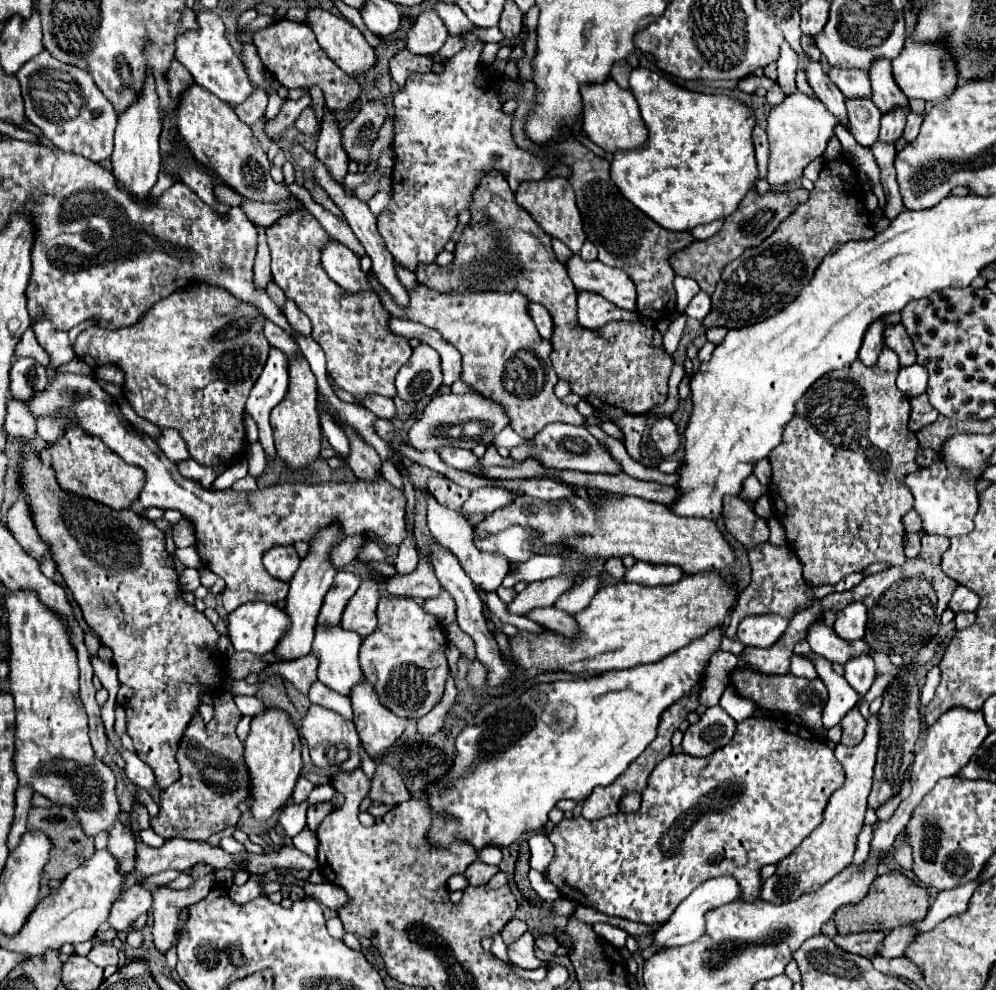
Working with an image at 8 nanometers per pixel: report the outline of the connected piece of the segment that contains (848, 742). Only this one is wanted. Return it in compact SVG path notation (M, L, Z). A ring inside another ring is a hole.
M852 708L850 714L842 718L842 740L840 744L844 746L856 746L862 742L866 730L866 720L858 712L858 708Z

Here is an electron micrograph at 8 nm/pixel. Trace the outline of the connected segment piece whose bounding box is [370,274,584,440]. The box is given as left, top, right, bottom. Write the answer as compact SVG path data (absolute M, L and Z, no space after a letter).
M370 274L370 280L374 284L374 290L380 292L380 300L384 308L398 316L398 318L408 318L414 322L420 322L428 328L438 330L446 342L450 342L460 354L462 354L462 376L460 380L466 382L472 390L480 392L482 396L494 398L500 402L508 416L512 418L510 426L520 438L534 438L546 424L552 422L564 422L564 424L576 424L584 426L584 416L578 414L574 406L564 406L556 396L554 396L554 386L558 382L558 376L552 368L550 362L550 352L552 346L548 340L540 338L536 326L532 324L532 318L528 314L528 298L522 294L500 294L500 292L468 292L468 294L440 294L436 290L430 290L426 286L418 286L416 290L410 290L410 308L398 308L390 294L378 284L378 280Z

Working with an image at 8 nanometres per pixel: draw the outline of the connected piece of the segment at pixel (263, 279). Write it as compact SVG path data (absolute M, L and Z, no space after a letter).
M258 228L258 254L254 262L254 284L262 290L270 284L270 250L266 244L266 234L264 228Z

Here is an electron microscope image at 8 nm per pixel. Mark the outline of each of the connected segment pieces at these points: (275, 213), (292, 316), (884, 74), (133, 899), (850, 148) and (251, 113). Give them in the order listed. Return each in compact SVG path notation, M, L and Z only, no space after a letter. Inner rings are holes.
M244 200L240 204L240 208L244 210L244 214L248 216L248 220L256 226L272 226L282 214L286 214L288 210L300 206L298 200L288 200L282 204L264 204L264 202L252 202L252 200Z
M286 300L284 316L288 318L288 322L290 322L292 330L296 330L296 334L310 336L310 322L308 322L308 316L306 316L306 314L300 314L300 310L294 306L294 302Z
M876 60L870 68L870 80L872 80L872 102L882 114L888 114L896 108L908 108L908 98L902 94L902 90L896 86L892 78L890 60Z
M136 882L132 888L128 888L122 898L112 906L112 912L110 912L110 926L114 930L118 930L120 934L126 932L132 922L140 916L140 914L146 914L150 910L150 892L144 890L140 886L140 882Z
M838 126L838 128L836 128L836 138L838 138L840 144L842 144L844 156L848 156L858 170L862 170L862 172L868 174L868 178L872 180L872 188L874 188L872 192L876 194L880 207L884 209L886 206L886 197L882 184L880 184L880 168L878 168L878 164L876 164L872 152L870 152L870 148L860 146L860 144L854 140L854 136L852 136L844 126Z
M254 90L242 104L238 104L234 110L236 114L242 118L242 122L246 124L254 124L258 118L262 118L264 110L266 110L268 98L264 96L262 90Z

